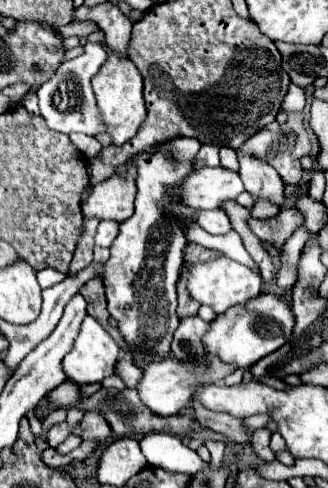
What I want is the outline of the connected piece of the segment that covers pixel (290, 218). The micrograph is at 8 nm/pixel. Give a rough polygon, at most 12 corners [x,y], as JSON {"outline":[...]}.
{"outline":[[297,209],[271,219],[251,217],[249,227],[269,247],[281,247],[303,219]]}

